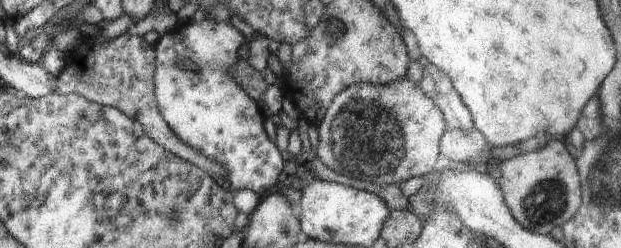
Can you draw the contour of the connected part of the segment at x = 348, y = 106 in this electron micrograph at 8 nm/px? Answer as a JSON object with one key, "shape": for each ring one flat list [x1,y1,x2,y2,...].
{"shape":[[407,77,386,85,349,85,333,98,317,128,317,157,323,165,381,186,402,186,411,177,427,177,434,171,440,139,447,131,439,107]]}

